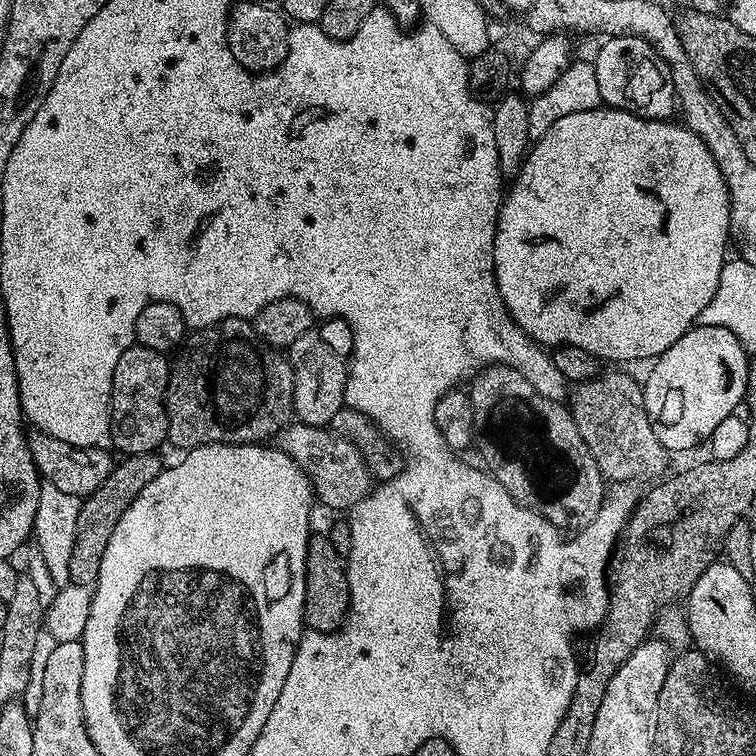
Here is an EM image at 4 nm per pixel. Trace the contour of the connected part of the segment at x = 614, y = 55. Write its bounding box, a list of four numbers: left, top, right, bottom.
[592,36,676,119]

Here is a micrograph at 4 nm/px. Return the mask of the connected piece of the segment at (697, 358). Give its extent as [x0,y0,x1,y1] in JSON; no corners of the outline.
[642,323,749,453]

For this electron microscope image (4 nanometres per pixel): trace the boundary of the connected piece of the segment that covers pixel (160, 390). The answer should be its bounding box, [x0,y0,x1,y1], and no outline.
[108,343,170,456]

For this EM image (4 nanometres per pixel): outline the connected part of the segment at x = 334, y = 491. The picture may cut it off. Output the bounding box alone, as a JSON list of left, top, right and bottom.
[278,422,374,510]

